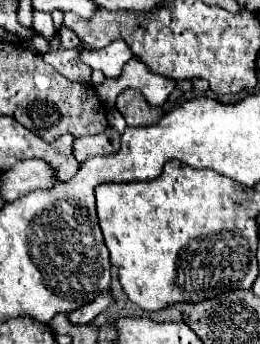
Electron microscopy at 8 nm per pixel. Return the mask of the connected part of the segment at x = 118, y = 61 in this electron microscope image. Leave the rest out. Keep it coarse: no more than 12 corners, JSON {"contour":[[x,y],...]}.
{"contour":[[125,41],[81,51],[83,63],[117,79],[133,57]]}

